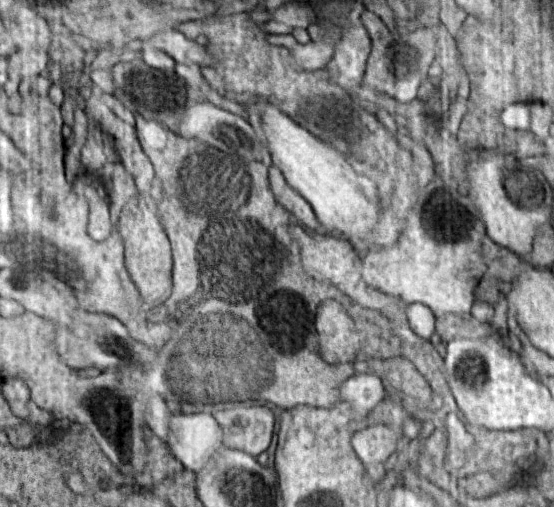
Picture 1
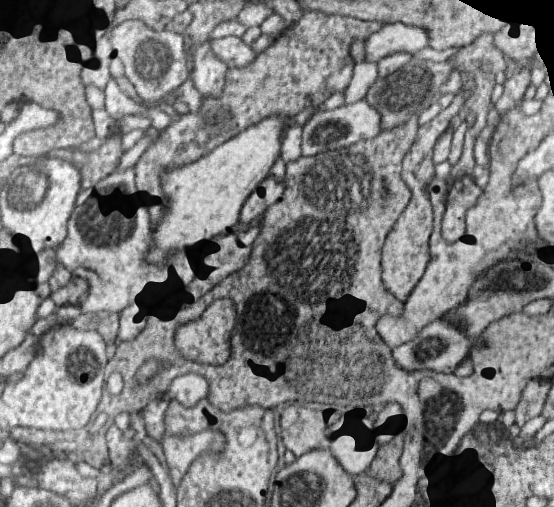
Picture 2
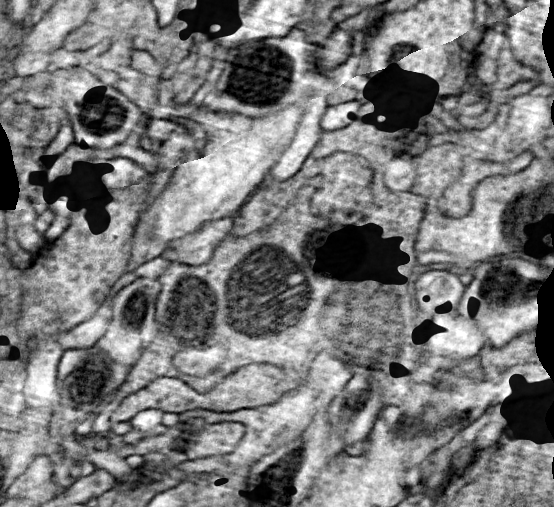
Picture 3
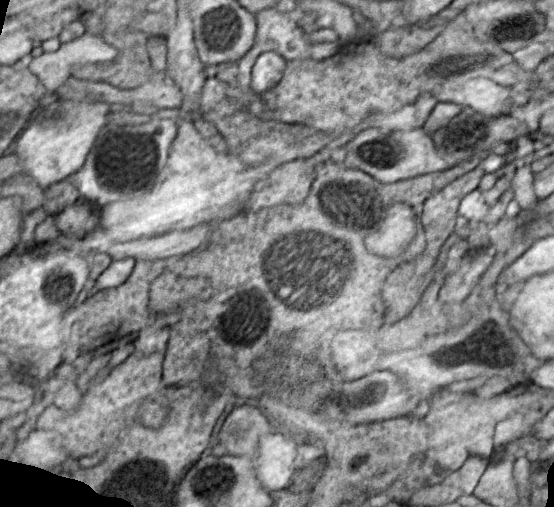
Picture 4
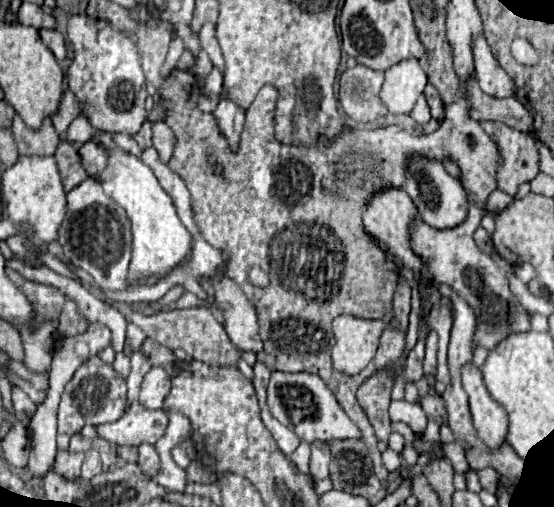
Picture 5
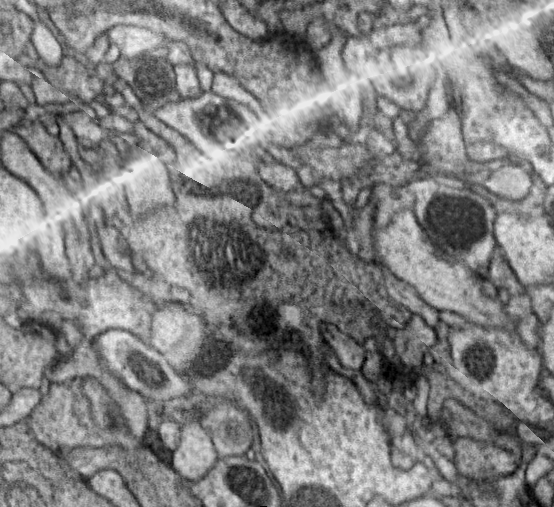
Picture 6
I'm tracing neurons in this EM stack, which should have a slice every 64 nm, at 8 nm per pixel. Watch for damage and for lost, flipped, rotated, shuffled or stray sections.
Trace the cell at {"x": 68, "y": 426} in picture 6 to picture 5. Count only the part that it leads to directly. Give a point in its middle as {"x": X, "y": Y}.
{"x": 520, "y": 152}

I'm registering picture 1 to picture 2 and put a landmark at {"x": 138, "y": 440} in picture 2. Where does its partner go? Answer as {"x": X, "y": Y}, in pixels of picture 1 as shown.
{"x": 415, "y": 440}

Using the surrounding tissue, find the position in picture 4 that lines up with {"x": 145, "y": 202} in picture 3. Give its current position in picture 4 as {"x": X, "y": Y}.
{"x": 268, "y": 123}

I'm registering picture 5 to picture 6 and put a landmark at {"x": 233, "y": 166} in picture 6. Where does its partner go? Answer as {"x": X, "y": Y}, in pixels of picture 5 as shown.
{"x": 285, "y": 363}

